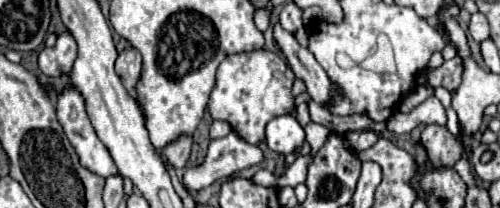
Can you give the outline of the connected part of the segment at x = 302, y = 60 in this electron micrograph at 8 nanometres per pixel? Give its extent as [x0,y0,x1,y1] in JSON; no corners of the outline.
[274,22,332,104]

